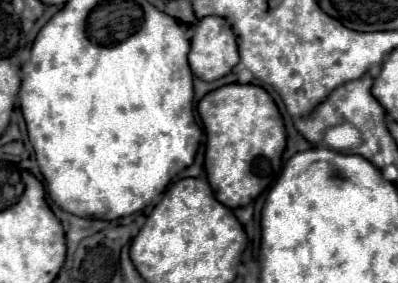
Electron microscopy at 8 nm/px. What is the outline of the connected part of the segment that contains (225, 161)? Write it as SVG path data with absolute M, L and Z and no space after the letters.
M232 83L202 97L198 115L206 129L204 167L216 199L230 209L250 205L282 171L286 129L276 103L258 85Z

